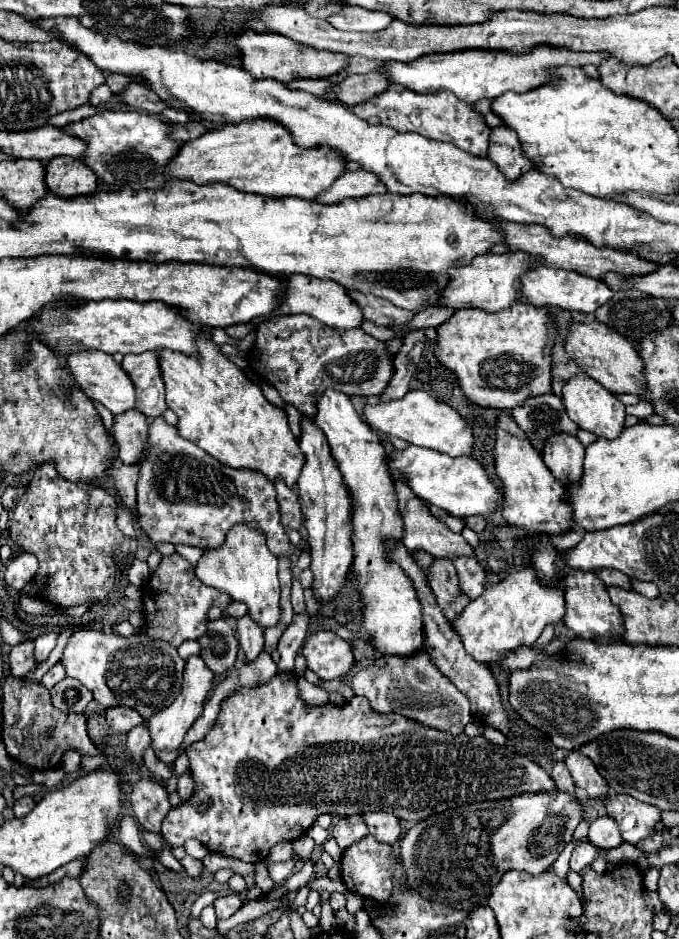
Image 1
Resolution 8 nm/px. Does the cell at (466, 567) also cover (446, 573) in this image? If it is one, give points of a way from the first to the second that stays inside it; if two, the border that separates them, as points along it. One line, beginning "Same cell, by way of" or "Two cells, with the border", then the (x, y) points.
Two cells, with the border (453, 561), (459, 578), (460, 588), (467, 594), (467, 597), (469, 599)

